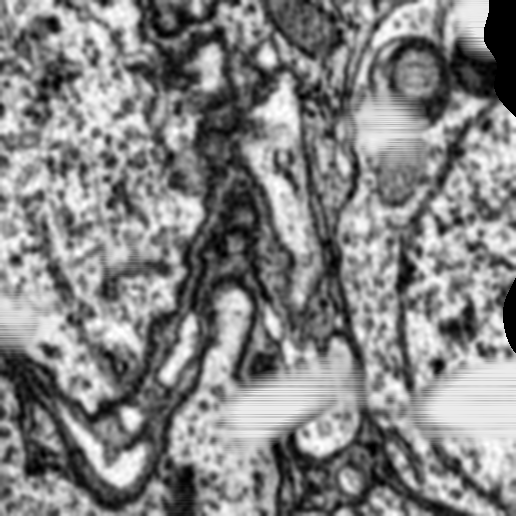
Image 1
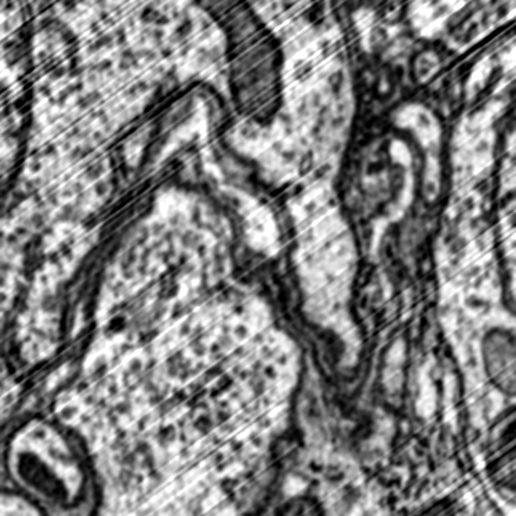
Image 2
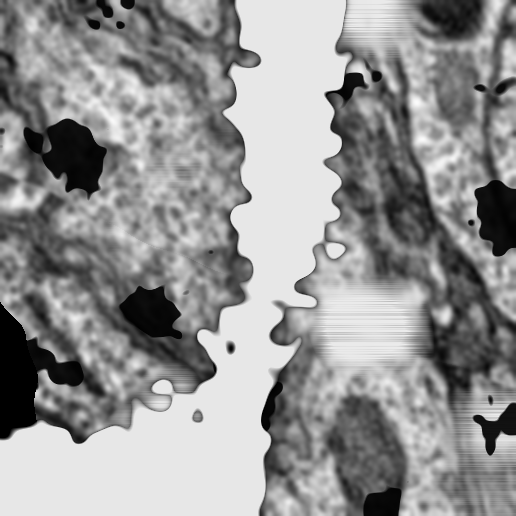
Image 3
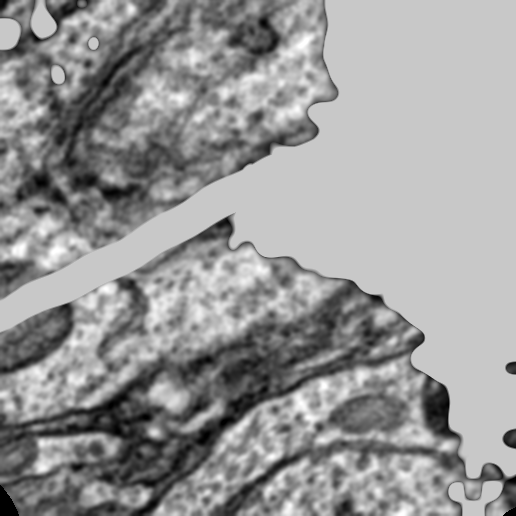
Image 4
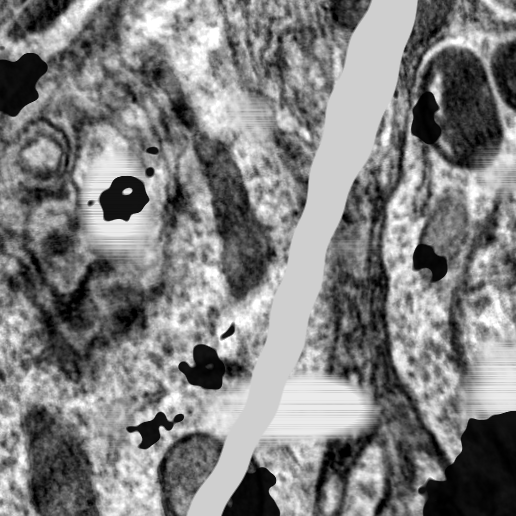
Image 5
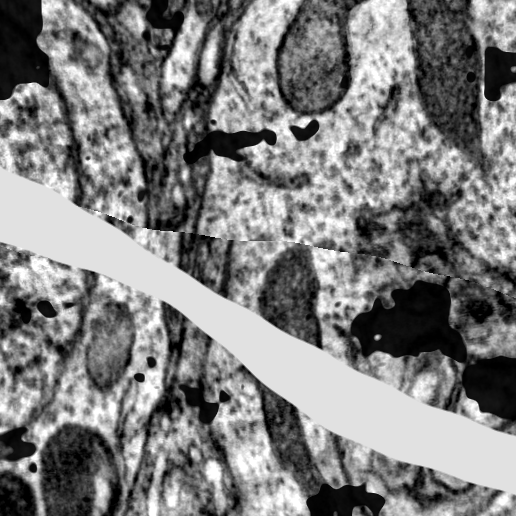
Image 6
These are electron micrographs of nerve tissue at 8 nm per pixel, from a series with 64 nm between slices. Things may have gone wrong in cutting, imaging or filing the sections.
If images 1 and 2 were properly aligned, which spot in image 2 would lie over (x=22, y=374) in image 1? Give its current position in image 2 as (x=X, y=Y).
(x=110, y=208)

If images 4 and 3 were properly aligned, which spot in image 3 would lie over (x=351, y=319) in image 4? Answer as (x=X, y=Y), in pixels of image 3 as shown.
(x=354, y=109)

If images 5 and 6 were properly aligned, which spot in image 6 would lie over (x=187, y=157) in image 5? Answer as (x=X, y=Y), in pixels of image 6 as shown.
(x=316, y=449)

